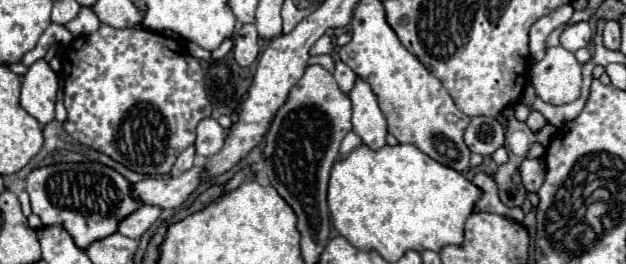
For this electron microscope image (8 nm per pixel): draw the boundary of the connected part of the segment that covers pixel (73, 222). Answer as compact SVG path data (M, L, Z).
M53 164L35 168L27 176L25 190L31 196L33 214L37 214L43 226L63 226L79 248L87 248L89 242L101 240L117 232L117 222L129 216L141 206L129 198L129 182L115 170L103 164Z

